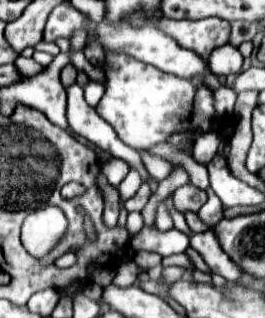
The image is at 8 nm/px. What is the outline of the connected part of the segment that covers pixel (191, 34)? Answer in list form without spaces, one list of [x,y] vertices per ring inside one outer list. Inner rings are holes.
[[[168,17],[158,19],[160,31],[176,39],[180,47],[196,51],[208,67],[208,55],[226,43],[230,43],[230,23],[220,17],[206,17],[198,21],[176,21]]]

